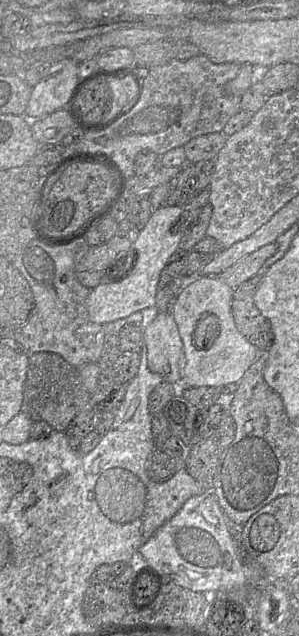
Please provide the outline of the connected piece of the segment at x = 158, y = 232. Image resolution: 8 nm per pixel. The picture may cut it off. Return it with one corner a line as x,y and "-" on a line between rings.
165,206
153,212
145,227
138,235
133,237
132,253
134,254
134,261
132,270
114,281
104,281
91,290
86,300
88,316
91,322
104,325
123,319
138,311
146,312
148,318
158,312
154,309
160,276
170,257
179,249
179,244
183,238
182,222
183,207

